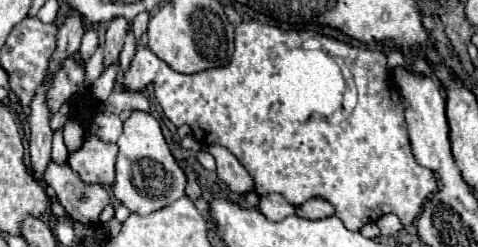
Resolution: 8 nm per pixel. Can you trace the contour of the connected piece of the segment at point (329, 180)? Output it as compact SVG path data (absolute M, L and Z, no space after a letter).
M250 19L250 21L242 21L240 25L236 25L236 39L234 39L234 55L230 65L226 67L214 67L214 69L206 69L202 73L192 73L192 75L184 75L178 73L174 69L170 69L162 59L158 59L148 47L138 47L136 57L124 77L124 83L129 91L135 90L135 79L143 79L150 77L152 85L154 85L154 95L164 111L164 115L178 127L178 125L188 125L192 129L192 135L198 143L206 143L206 145L222 145L228 151L232 151L236 155L236 159L246 167L246 171L252 175L254 179L254 193L258 197L270 195L270 193L280 193L288 203L292 203L294 207L300 207L302 203L306 203L312 197L322 197L326 201L330 201L336 207L336 217L342 219L342 223L352 229L352 231L360 231L366 221L378 221L382 215L386 213L396 213L400 217L400 221L414 221L424 205L424 201L428 199L430 193L434 193L438 189L437 178L434 172L422 167L416 163L412 149L410 149L410 139L408 139L408 129L406 129L406 121L404 121L404 107L398 99L398 89L392 83L392 77L388 75L388 67L386 67L386 55L377 49L370 49L366 46L352 47L348 43L318 34L314 31L302 30L294 31L293 29L278 29L266 23L260 23L258 19Z

